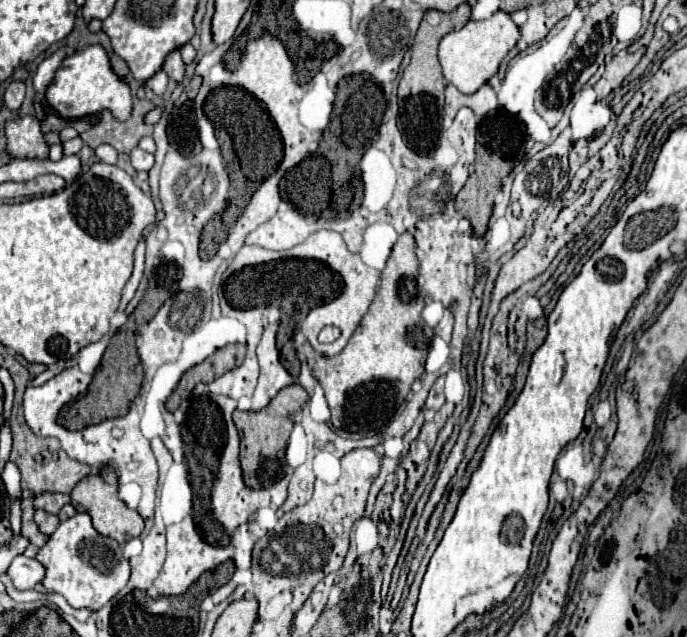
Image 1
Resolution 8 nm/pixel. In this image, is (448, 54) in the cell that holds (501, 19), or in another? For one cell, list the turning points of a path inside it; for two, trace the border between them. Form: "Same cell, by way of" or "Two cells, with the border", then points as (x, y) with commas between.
Same cell, by way of (475, 40)

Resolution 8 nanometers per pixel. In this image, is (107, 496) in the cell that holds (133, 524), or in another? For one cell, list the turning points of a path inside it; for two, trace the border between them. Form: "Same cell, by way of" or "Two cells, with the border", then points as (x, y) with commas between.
Same cell, by way of (117, 516)

